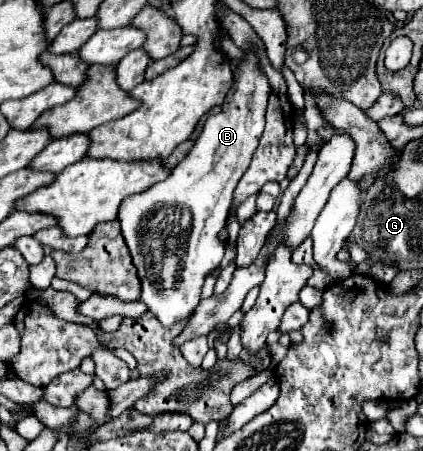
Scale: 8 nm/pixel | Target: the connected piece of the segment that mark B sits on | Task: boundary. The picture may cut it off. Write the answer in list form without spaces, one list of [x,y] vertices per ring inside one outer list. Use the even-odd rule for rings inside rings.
[[[247,52],[247,58],[241,60],[239,70],[235,72],[233,86],[223,102],[221,114],[207,118],[201,136],[195,140],[195,146],[179,162],[179,166],[163,182],[157,182],[145,192],[133,194],[121,202],[117,220],[121,222],[121,233],[132,260],[133,256],[143,256],[143,252],[139,250],[143,248],[142,237],[145,235],[146,222],[159,208],[167,208],[163,200],[177,200],[177,206],[183,206],[183,210],[191,210],[192,224],[188,233],[186,231],[187,248],[183,252],[183,270],[181,270],[181,278],[175,282],[175,288],[161,292],[155,270],[147,266],[136,268],[141,280],[140,300],[165,326],[177,324],[195,312],[201,300],[201,288],[205,276],[211,270],[215,270],[223,260],[225,246],[219,240],[219,232],[225,226],[229,214],[227,211],[233,199],[233,190],[241,180],[241,176],[245,174],[265,128],[265,108],[271,88],[267,76],[261,72],[257,62],[259,62],[257,56],[253,52]],[[147,272],[155,278],[147,278]]]

